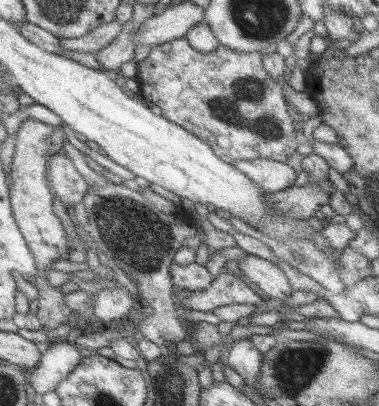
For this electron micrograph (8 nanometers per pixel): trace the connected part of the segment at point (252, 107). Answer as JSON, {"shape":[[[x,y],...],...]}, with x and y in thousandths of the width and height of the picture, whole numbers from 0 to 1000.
{"shape":[[[485,94],[454,96],[398,116],[385,143],[367,153],[354,192],[367,204],[369,234],[412,259],[438,298],[538,347],[559,377],[594,401],[670,392],[749,401],[776,377],[792,345],[755,276],[757,254],[739,219],[739,197],[707,190],[689,158],[683,123],[628,131],[575,111],[554,128],[525,128]]]}

